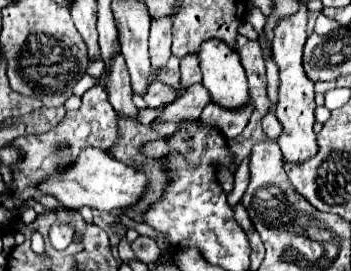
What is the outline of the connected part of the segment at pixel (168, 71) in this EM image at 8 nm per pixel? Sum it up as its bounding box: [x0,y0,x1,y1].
[151,56,181,90]

